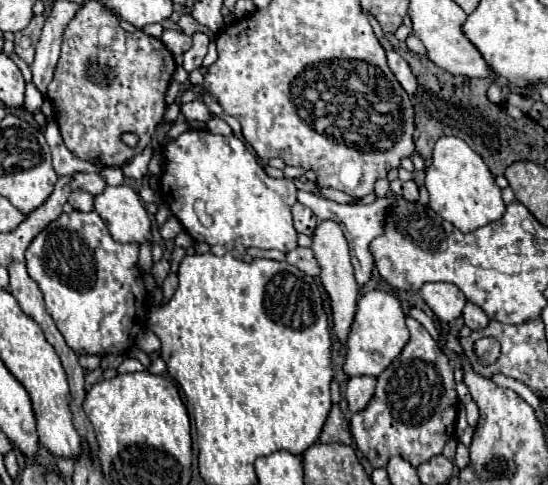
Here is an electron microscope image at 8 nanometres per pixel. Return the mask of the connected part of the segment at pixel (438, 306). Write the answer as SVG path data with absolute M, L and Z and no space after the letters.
M429 282L421 288L421 296L425 304L433 310L433 314L441 320L441 324L449 324L459 318L467 302L463 292L449 282Z

